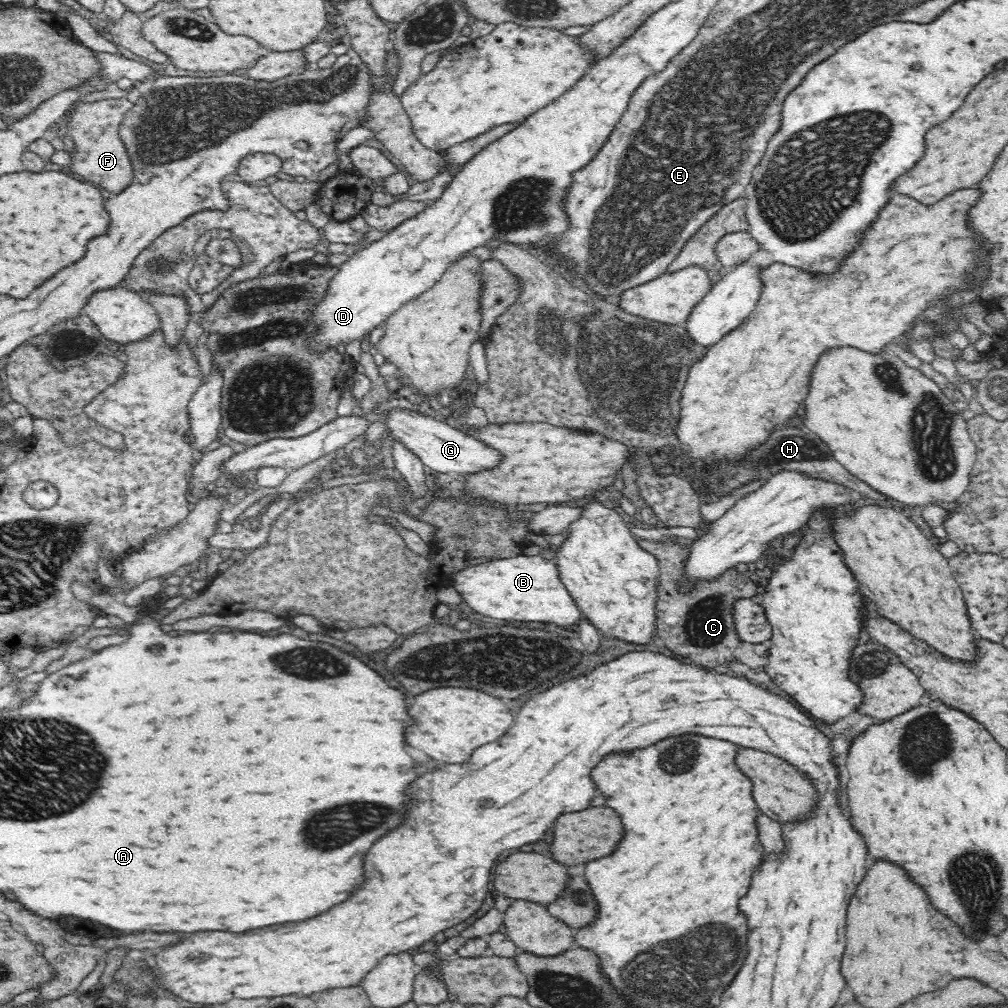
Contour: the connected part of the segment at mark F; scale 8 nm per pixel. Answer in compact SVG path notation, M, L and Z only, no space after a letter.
M108 98L93 102L79 102L73 106L67 123L67 139L72 140L74 151L70 158L74 164L72 170L86 180L92 180L110 192L120 192L124 186L128 186L134 178L132 159L128 156L126 145L120 137L120 124L124 114L132 108L133 104L127 98Z

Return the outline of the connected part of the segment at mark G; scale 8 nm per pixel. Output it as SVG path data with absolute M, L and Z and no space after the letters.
M399 403L388 412L386 420L388 431L398 441L412 449L414 454L420 456L424 466L436 472L458 472L458 474L480 474L492 468L498 468L504 460L504 454L500 450L494 450L492 446L484 444L482 439L466 433L465 427L453 427L447 422L418 414L417 410L404 403Z

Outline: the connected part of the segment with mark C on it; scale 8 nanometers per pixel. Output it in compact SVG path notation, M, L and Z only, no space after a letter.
M672 537L656 540L638 538L640 549L650 553L659 562L661 574L658 582L658 600L656 612L656 639L662 640L664 646L676 656L690 658L692 662L704 668L724 666L736 660L736 648L744 646L744 641L736 633L734 606L744 598L755 599L757 581L736 570L736 565L728 567L711 579L694 579L691 589L682 589L685 562L691 552L691 542Z

